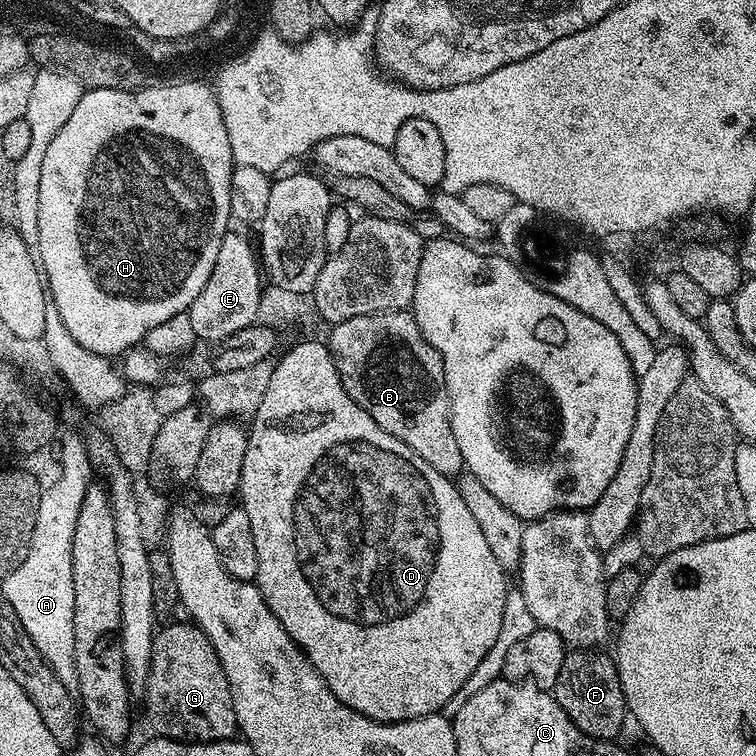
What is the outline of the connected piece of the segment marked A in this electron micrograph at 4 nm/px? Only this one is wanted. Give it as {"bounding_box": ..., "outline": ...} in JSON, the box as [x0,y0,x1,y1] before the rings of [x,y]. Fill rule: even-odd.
{"bounding_box":[2,436,94,678],"outline":[[[68,436],[68,448],[64,450],[63,480],[56,487],[47,491],[43,504],[40,505],[39,523],[34,524],[32,547],[28,549],[26,558],[18,570],[3,577],[2,594],[6,602],[18,606],[20,626],[24,633],[32,639],[34,646],[46,654],[48,664],[59,672],[61,677],[72,678],[76,675],[76,655],[74,654],[74,530],[78,526],[78,518],[82,510],[82,502],[86,498],[86,490],[93,479],[94,469],[88,456],[76,456],[76,439]]]}

